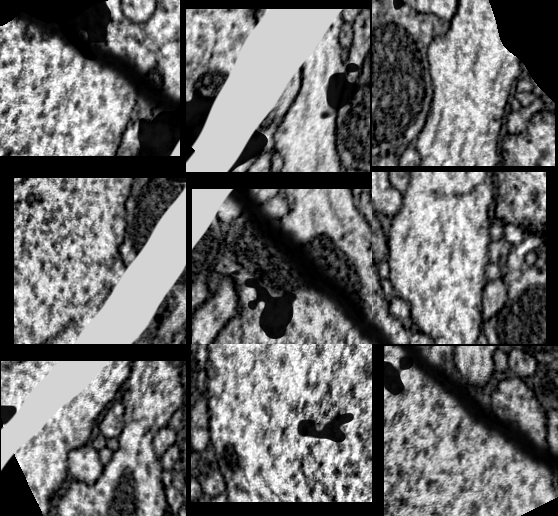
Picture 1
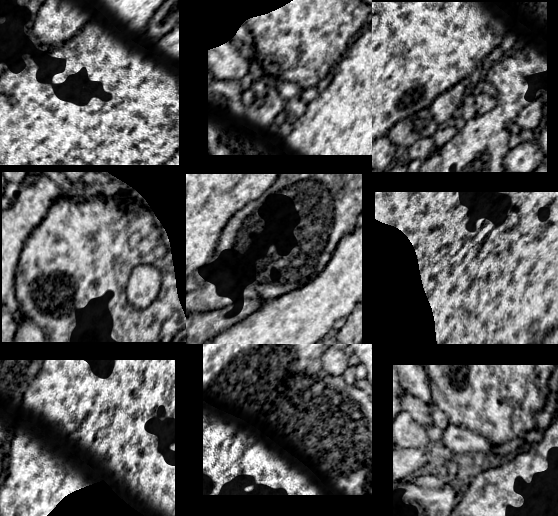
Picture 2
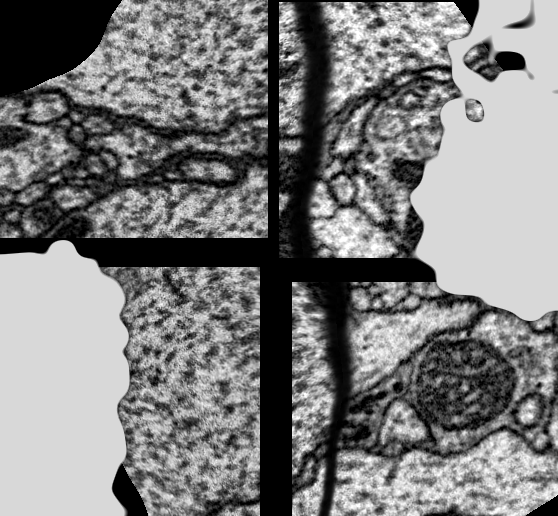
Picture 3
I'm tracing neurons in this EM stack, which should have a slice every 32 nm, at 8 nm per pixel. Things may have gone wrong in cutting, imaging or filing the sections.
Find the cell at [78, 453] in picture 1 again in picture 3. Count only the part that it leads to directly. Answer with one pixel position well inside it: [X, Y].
[48, 106]

